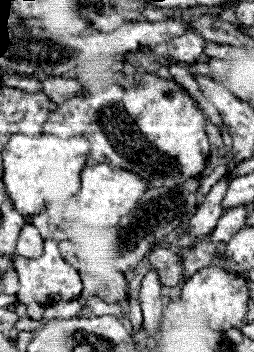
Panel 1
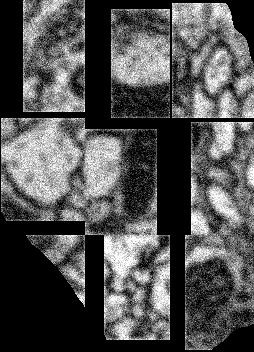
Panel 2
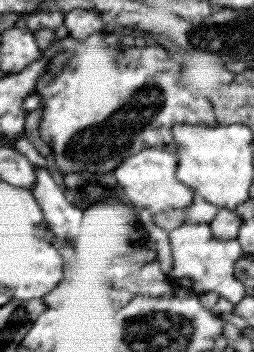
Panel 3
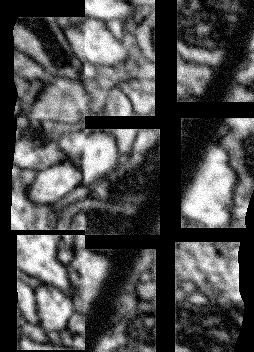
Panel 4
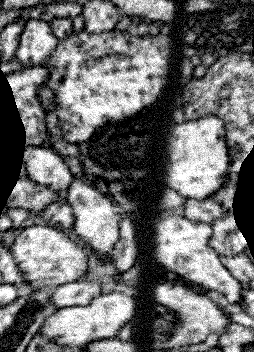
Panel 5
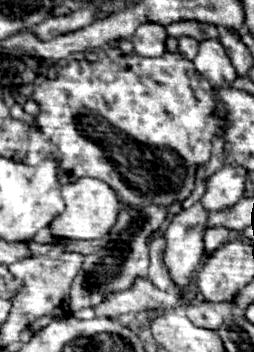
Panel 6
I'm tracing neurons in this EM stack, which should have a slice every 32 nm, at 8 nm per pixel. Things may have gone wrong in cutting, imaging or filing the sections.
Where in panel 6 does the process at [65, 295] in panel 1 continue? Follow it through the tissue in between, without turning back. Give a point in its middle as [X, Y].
[47, 282]

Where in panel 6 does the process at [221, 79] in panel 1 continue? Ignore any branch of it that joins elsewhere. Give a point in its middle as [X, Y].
[188, 47]

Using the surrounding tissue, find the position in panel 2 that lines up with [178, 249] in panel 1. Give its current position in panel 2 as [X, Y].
[221, 156]

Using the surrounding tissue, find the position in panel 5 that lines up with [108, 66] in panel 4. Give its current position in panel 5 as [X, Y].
[116, 294]

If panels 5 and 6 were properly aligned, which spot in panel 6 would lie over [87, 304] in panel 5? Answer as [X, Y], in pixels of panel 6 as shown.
[196, 325]

